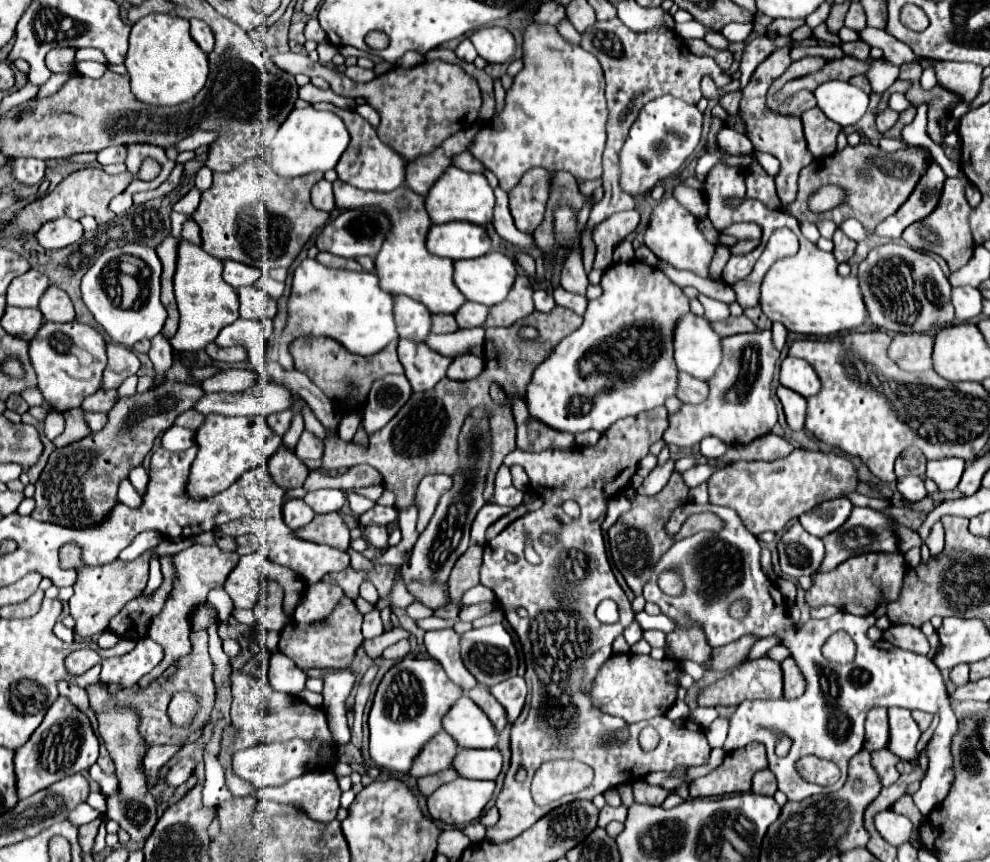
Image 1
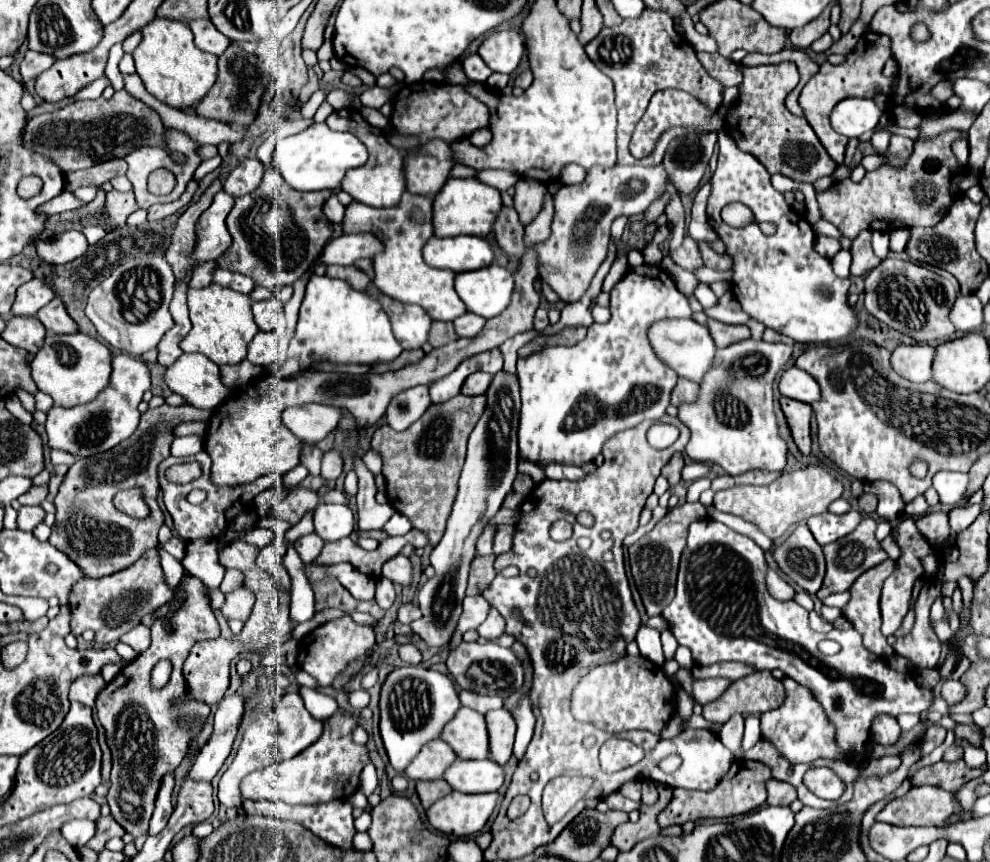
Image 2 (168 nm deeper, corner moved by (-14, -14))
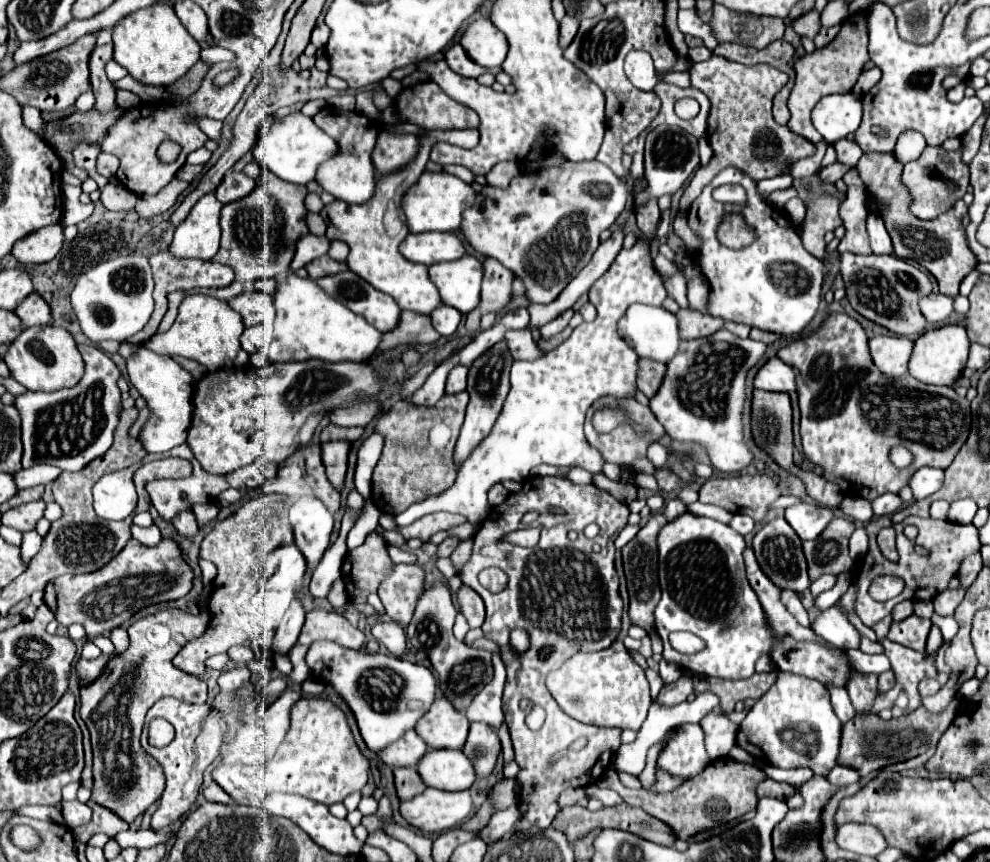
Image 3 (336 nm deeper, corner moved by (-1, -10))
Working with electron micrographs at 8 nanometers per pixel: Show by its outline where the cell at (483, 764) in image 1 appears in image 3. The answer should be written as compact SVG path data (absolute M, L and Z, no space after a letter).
M427 750L417 772L427 786L439 790L467 790L475 782L471 760L461 750Z

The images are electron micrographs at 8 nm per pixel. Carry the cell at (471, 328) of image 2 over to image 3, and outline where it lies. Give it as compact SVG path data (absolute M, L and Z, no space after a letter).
M441 304L439 308L435 308L435 312L431 312L433 328L441 336L451 336L457 330L459 320L461 320L461 312L455 310L455 308L451 308L451 306L445 306L445 304Z

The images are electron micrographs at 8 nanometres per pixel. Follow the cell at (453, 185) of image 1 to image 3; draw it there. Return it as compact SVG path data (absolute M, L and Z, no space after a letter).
M423 172L417 184L413 184L407 192L405 198L401 200L401 208L407 220L409 232L455 232L459 230L461 214L471 206L475 200L475 190L465 184L463 180L447 174L447 172Z

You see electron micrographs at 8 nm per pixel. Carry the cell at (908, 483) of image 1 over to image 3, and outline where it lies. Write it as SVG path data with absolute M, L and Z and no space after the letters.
M883 494L883 496L879 496L871 502L871 508L873 508L875 516L891 516L901 506L903 506L903 502L897 494Z

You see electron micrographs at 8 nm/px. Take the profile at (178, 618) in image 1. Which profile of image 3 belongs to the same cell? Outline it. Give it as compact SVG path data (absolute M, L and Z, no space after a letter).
M167 608L147 618L137 620L127 628L129 632L129 648L111 658L101 676L81 688L81 718L91 732L93 746L93 802L103 806L111 806L125 822L133 822L139 814L143 814L157 798L161 798L165 790L165 776L161 766L143 754L139 744L141 728L147 710L161 696L177 696L189 704L207 702L207 684L173 666L173 658L179 650L199 638L207 629L210 616L205 611L193 615Z

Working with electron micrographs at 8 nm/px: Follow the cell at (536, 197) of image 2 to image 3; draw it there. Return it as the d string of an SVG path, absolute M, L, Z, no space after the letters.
M499 162L495 164L489 172L487 172L487 184L489 186L499 186L499 188L505 188L507 182L511 182L511 178L519 176L519 166L517 162Z

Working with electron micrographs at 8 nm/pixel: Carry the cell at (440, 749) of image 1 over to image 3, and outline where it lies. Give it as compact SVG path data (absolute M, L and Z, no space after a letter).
M407 730L399 740L379 750L379 758L391 768L417 766L419 758L423 758L425 752L427 752L427 744L417 736L415 730Z

